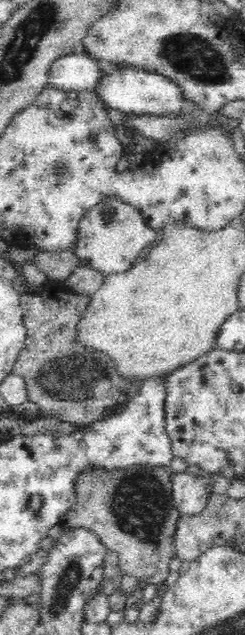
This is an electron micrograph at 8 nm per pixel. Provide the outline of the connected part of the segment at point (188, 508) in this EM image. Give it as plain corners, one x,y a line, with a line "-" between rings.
171,473
172,501
180,513
198,515
207,508
208,494
205,480
193,473

